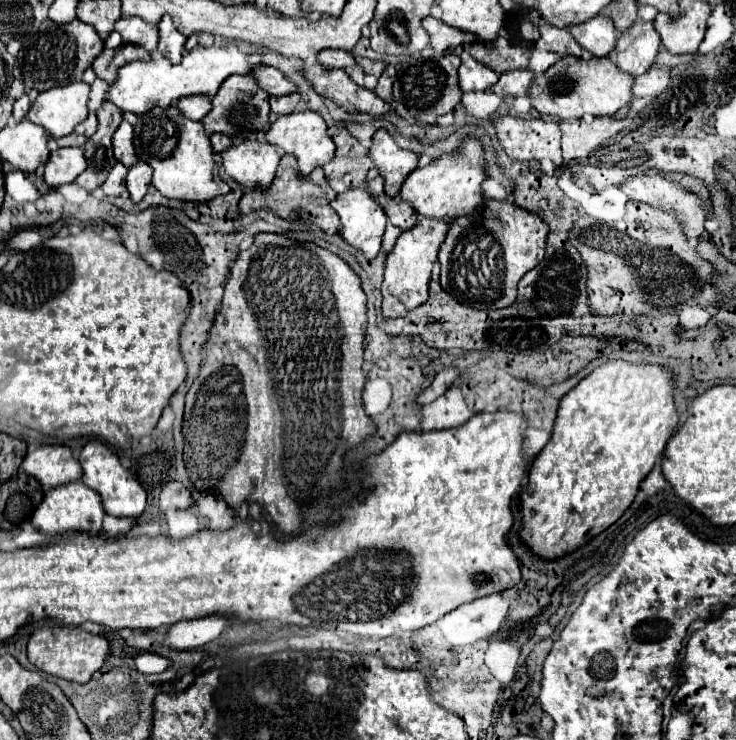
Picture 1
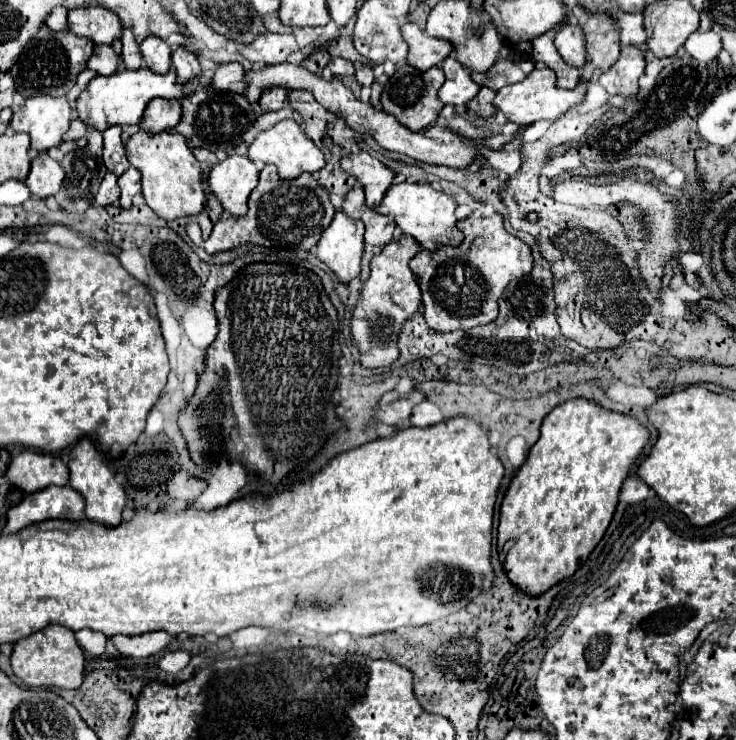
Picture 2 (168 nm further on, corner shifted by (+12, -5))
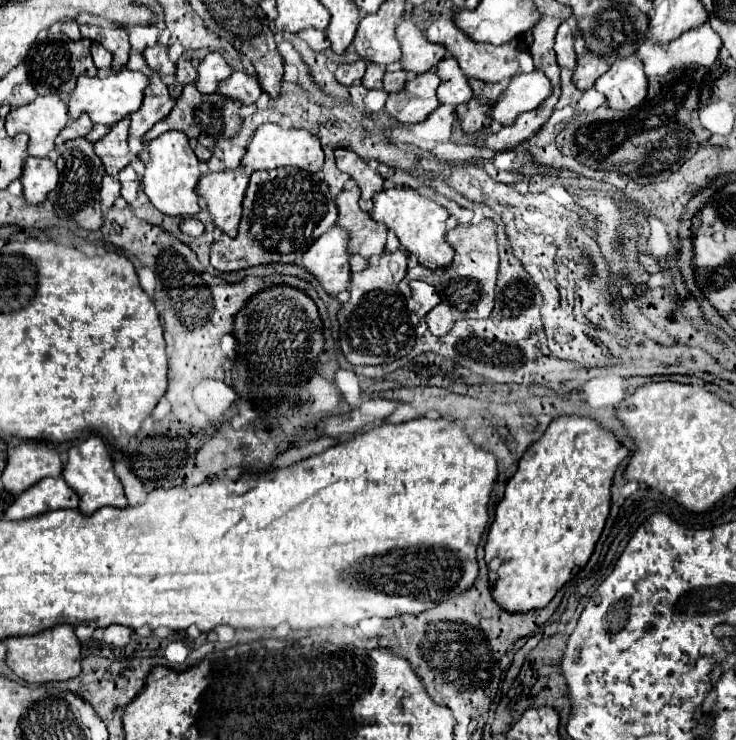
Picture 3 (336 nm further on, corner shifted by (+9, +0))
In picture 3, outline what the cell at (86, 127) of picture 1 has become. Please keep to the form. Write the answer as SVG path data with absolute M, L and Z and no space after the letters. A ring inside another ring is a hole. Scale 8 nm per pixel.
M81 114L77 120L73 120L71 124L61 131L60 136L65 140L82 138L91 130L91 126L93 126L93 124L91 124L91 120L87 118L87 114Z

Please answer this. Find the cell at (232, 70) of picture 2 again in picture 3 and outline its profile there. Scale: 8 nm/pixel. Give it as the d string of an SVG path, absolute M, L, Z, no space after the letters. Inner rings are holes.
M211 52L201 62L201 80L197 78L197 90L203 94L217 92L217 86L221 80L225 80L229 74L233 74L233 68L227 64L227 60L219 52Z

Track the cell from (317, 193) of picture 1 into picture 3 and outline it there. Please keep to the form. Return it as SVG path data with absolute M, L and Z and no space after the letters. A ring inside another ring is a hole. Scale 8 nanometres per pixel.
M291 166L255 170L243 200L239 234L235 238L223 234L211 244L211 266L229 272L267 262L301 262L307 246L311 246L311 242L315 242L335 222L335 198L317 174Z

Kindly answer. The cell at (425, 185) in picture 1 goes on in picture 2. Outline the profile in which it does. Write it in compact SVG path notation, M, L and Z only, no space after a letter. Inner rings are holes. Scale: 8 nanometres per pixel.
M420 183L390 185L390 189L386 191L376 211L382 215L392 215L400 231L414 237L424 251L432 253L432 251L438 251L442 245L458 247L462 243L462 233L456 229L454 199L432 185L420 185Z

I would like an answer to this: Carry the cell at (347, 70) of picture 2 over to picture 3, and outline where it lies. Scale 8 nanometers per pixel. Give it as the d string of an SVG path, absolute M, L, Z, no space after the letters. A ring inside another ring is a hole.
M357 60L353 64L339 64L337 66L337 72L335 72L335 78L341 82L341 84L353 84L357 80L361 80L361 76L365 74L365 62L363 60Z

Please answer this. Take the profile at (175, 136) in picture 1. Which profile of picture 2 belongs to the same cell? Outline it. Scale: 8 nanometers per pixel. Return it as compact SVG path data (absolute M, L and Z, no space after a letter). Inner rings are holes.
M138 131L130 137L126 145L126 155L132 167L142 175L142 195L148 207L162 219L178 219L188 215L198 215L204 209L206 193L202 189L200 165L186 145L186 139L176 131L162 131L158 135L148 135Z

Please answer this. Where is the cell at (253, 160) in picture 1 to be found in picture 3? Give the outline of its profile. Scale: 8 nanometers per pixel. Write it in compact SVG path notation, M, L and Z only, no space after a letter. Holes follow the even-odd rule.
M243 166L209 172L197 184L197 194L207 198L207 210L211 212L215 226L219 226L229 236L237 234L241 220L241 202L247 186L249 176L243 174Z

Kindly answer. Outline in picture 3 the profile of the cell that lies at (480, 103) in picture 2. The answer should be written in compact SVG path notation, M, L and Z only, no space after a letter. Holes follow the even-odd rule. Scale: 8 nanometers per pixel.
M473 98L467 104L459 104L455 108L461 126L465 132L479 132L483 128L487 128L491 124L491 116L489 116L489 104L481 104L477 98Z

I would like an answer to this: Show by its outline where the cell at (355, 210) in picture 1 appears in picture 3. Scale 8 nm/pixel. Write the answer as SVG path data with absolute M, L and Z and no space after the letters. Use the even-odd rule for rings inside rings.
M335 224L327 234L323 234L323 238L317 238L317 242L309 246L301 262L333 296L347 290L351 282L349 240L351 234L347 234L343 226Z

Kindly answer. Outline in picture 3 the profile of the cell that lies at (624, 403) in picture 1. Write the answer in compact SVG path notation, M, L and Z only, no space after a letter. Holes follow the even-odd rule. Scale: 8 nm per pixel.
M557 416L545 434L527 448L519 460L517 472L507 482L503 500L497 504L495 520L485 544L493 598L503 602L505 610L527 612L531 608L547 606L557 590L585 568L611 510L615 470L627 454L629 450L611 430L603 428L597 420L583 416Z

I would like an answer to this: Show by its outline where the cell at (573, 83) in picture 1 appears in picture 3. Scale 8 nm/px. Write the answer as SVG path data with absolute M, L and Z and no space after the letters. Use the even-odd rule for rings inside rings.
M539 70L529 74L515 74L507 90L493 102L491 118L503 126L511 126L519 114L535 110L543 100L547 100L551 90L551 82Z

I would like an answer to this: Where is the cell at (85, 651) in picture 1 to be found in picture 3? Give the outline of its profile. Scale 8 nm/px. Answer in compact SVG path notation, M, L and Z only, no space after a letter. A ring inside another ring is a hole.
M53 626L35 636L17 636L3 640L7 646L7 666L27 684L45 684L57 680L71 680L81 672L81 644L73 626Z

